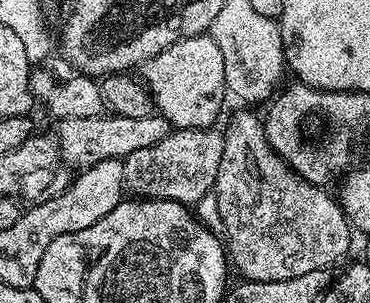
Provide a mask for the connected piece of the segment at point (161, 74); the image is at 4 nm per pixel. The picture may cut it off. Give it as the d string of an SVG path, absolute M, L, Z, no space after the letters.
M210 35L186 37L161 51L153 59L144 61L141 66L141 77L151 98L155 101L158 116L170 121L175 129L210 129L216 124L219 112L223 109L223 97L228 96L225 83L225 62L221 60L221 47Z

